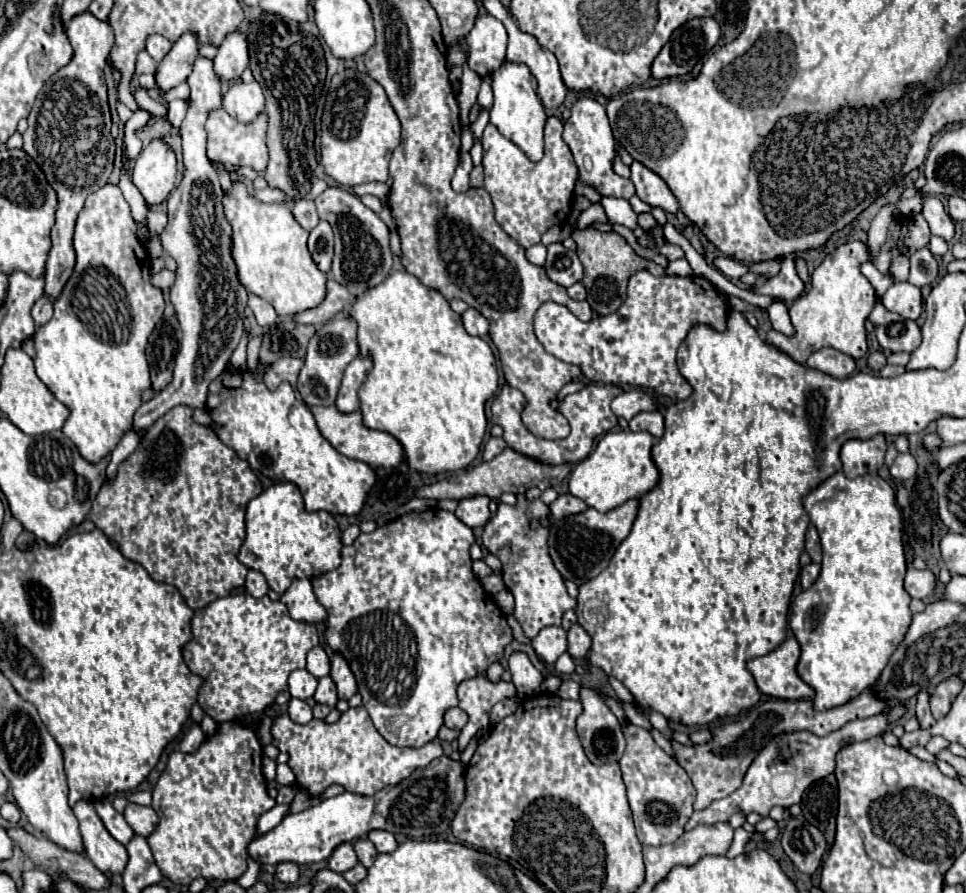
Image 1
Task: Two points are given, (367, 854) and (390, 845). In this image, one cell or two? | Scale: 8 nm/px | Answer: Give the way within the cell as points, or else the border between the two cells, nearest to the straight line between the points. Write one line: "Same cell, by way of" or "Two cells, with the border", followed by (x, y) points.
Two cells, with the border (367, 837), (372, 841), (372, 844), (374, 844), (376, 850), (379, 853)

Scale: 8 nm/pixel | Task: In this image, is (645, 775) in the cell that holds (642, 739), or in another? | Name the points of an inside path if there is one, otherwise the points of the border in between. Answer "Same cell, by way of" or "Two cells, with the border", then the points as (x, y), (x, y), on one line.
Same cell, by way of (648, 758)

